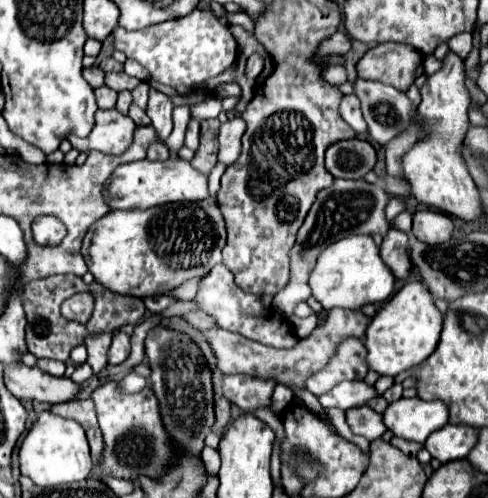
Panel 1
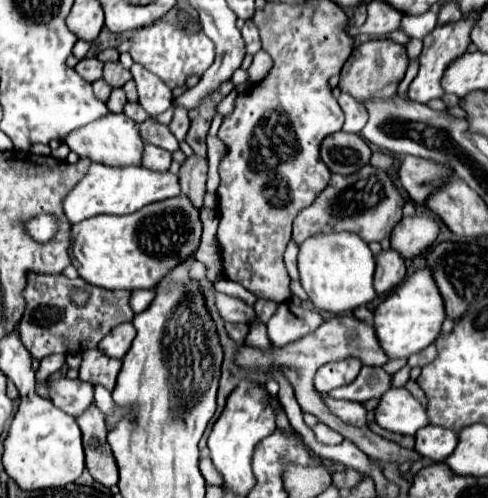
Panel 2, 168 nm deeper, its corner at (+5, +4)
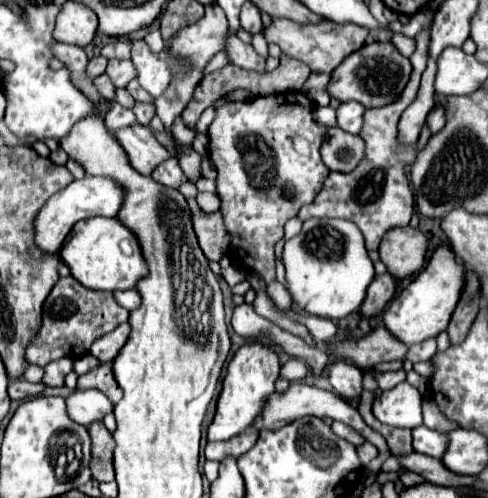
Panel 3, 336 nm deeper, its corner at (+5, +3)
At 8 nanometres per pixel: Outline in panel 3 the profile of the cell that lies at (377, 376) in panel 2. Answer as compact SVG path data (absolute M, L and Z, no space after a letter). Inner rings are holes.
M397 370L397 372L373 372L379 384L379 390L391 390L393 386L397 386L399 382L405 380L405 370Z

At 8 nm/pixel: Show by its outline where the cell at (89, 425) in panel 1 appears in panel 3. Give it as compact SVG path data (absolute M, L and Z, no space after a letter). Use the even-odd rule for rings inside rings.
M93 422L87 430L91 436L91 474L97 482L113 482L113 436L103 422Z

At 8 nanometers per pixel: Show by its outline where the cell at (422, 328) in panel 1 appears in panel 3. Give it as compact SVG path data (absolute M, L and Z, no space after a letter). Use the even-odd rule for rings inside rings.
M441 244L427 266L411 280L407 288L401 290L397 298L389 302L383 312L385 328L405 346L419 344L427 338L435 338L449 324L451 312L455 310L455 300L459 300L459 288L463 288L463 268L455 262L455 254L447 244Z

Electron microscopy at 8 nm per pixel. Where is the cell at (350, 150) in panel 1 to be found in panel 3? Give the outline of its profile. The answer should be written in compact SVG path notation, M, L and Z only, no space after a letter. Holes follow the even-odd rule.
M337 126L327 132L327 140L321 146L321 158L331 172L351 172L363 156L365 142L361 136L347 134Z

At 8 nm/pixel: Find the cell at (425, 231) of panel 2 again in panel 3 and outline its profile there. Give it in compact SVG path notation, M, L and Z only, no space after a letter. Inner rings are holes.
M411 226L393 228L383 236L379 254L389 272L395 272L397 278L405 278L423 268L427 238L421 230Z

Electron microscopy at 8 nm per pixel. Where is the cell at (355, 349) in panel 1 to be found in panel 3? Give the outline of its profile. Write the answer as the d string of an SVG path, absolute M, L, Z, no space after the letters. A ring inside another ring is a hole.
M333 362L327 368L327 380L333 386L333 392L337 396L345 398L355 398L361 394L361 384L363 384L363 370L355 368L353 364L347 362Z

